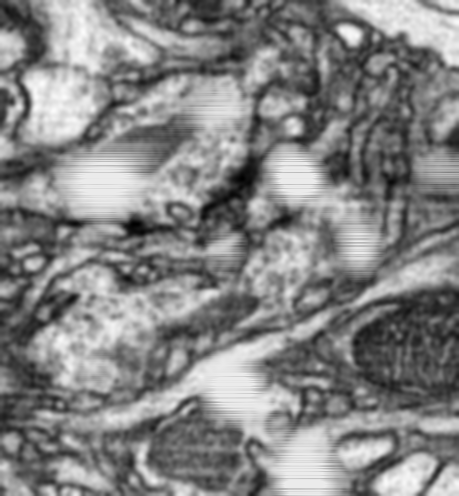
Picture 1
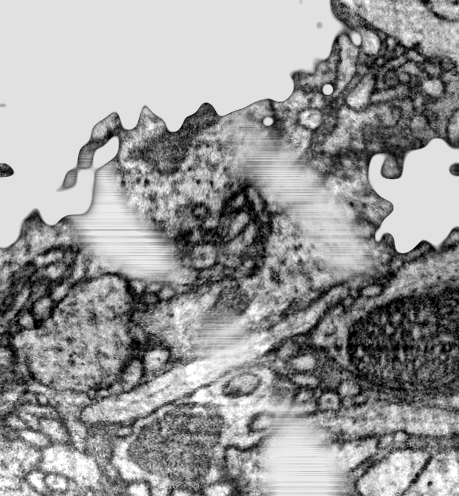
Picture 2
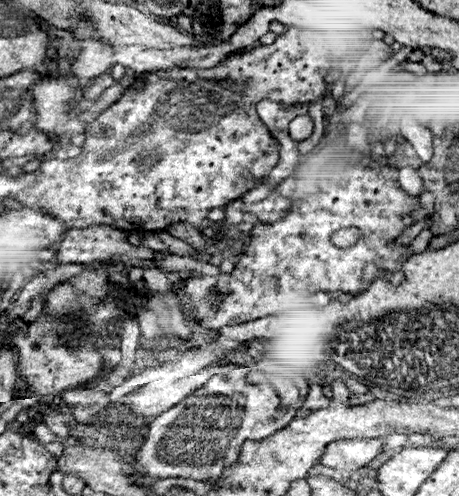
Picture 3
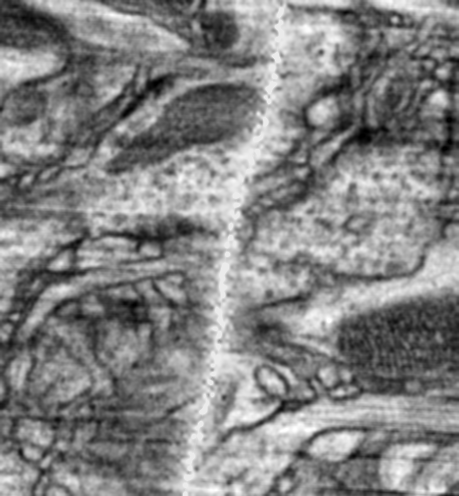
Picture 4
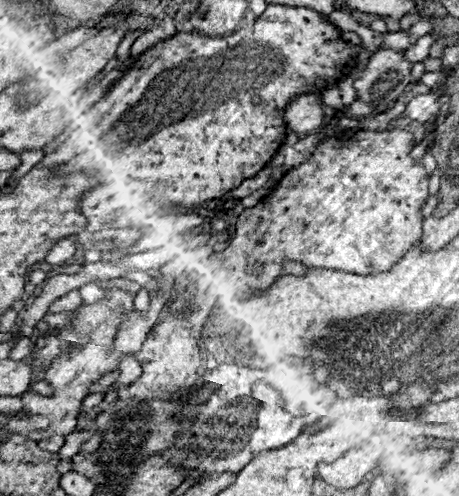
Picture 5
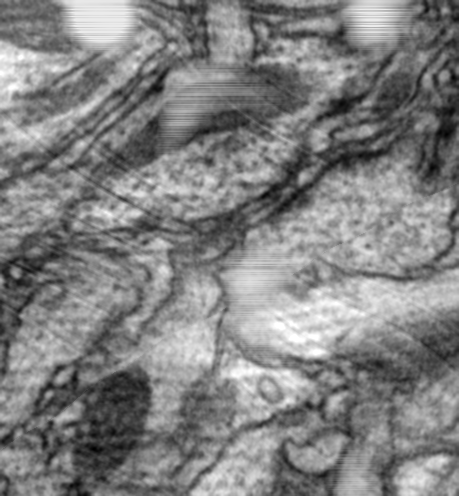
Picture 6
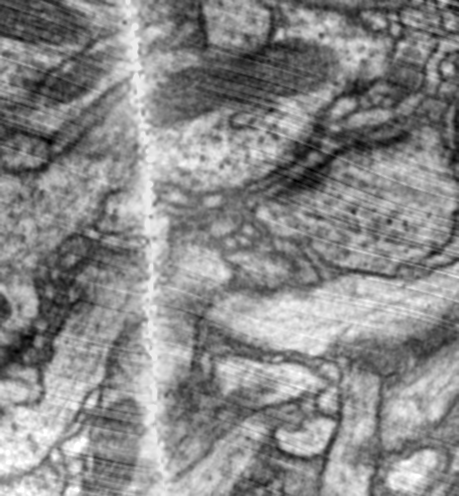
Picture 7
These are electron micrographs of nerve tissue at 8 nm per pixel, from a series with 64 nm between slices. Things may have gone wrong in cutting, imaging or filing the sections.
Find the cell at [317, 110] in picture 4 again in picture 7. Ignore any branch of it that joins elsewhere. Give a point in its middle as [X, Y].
[349, 105]

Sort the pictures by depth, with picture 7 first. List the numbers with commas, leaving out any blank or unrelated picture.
7, 6, 5, 4, 3, 2, 1

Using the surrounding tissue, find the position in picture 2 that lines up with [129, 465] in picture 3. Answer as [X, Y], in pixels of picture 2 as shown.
[111, 462]

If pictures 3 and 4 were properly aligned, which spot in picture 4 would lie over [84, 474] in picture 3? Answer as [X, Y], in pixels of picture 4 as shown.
[67, 489]

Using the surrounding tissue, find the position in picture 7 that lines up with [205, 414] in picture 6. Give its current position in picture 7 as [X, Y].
[185, 411]

